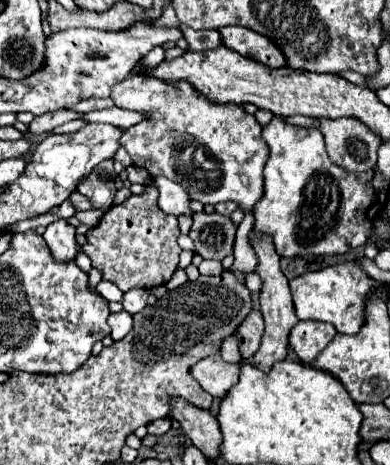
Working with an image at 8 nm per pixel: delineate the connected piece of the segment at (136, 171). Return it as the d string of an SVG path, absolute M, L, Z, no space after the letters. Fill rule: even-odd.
M130 165L130 167L128 167L128 181L130 181L130 183L144 183L144 181L148 181L148 179L150 179L150 175L148 175L146 169L136 167L136 165Z

